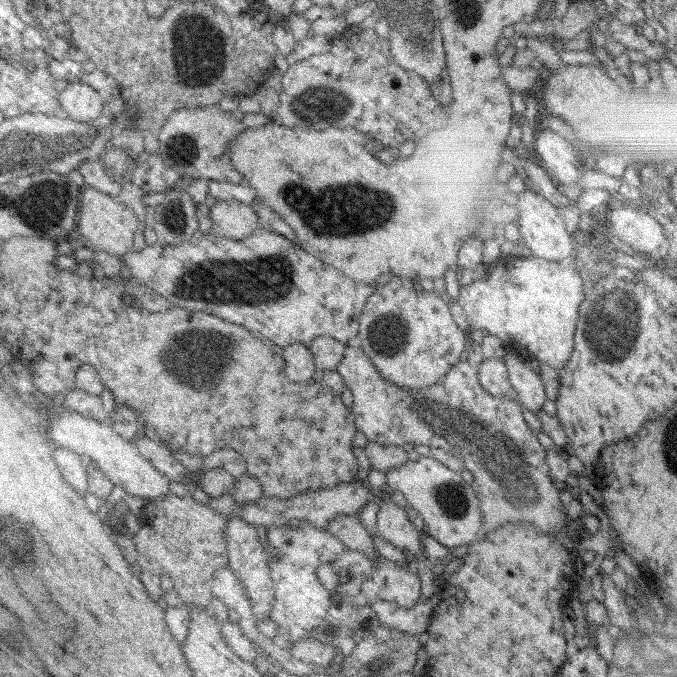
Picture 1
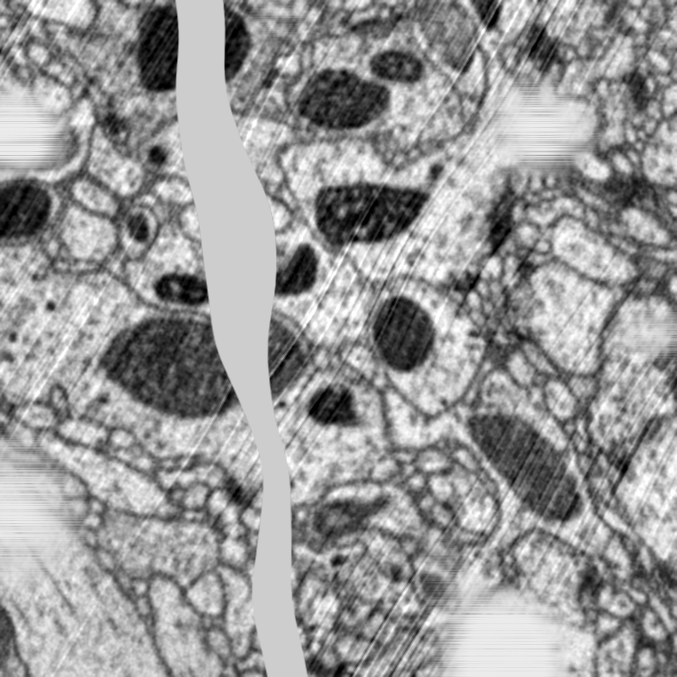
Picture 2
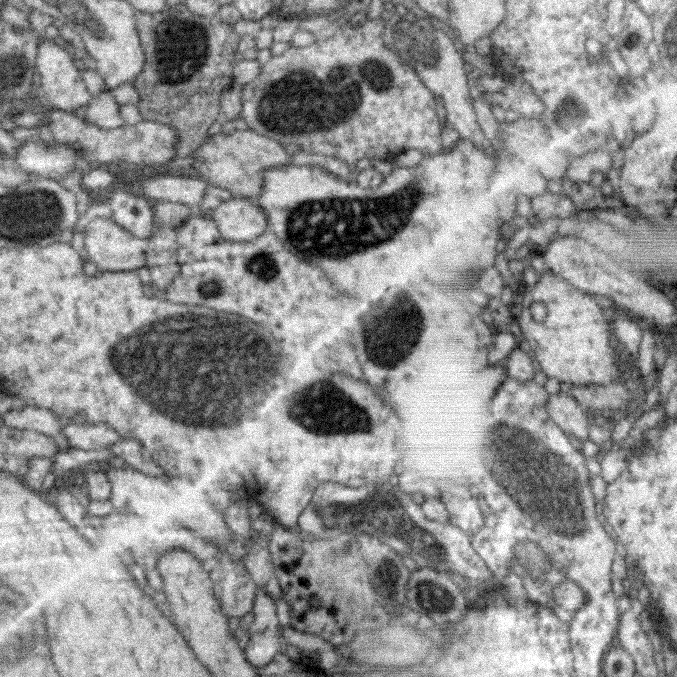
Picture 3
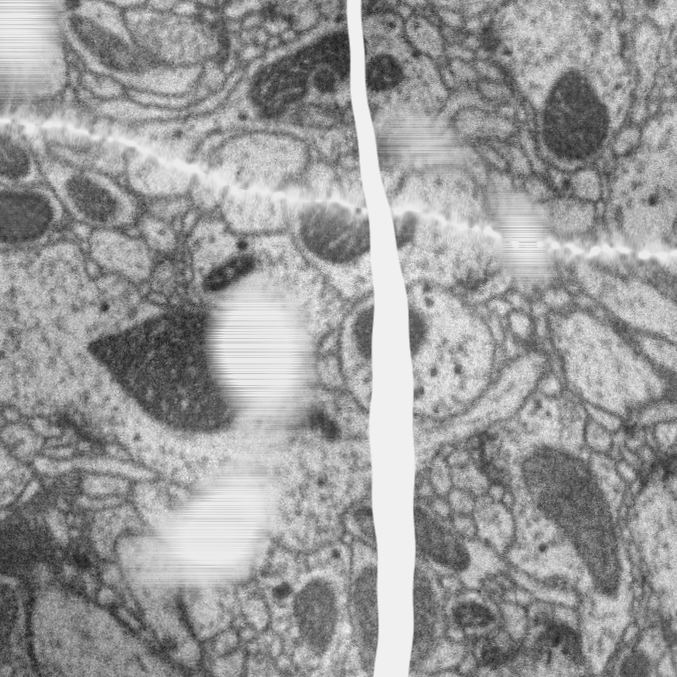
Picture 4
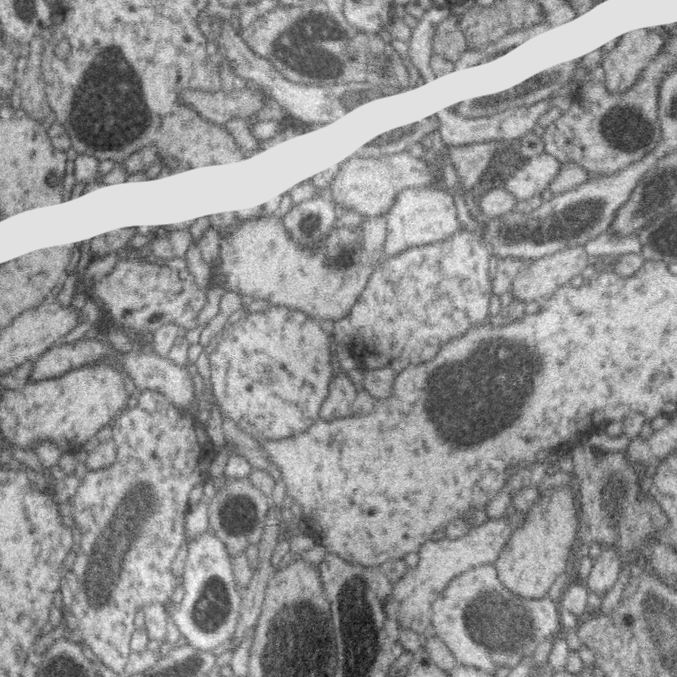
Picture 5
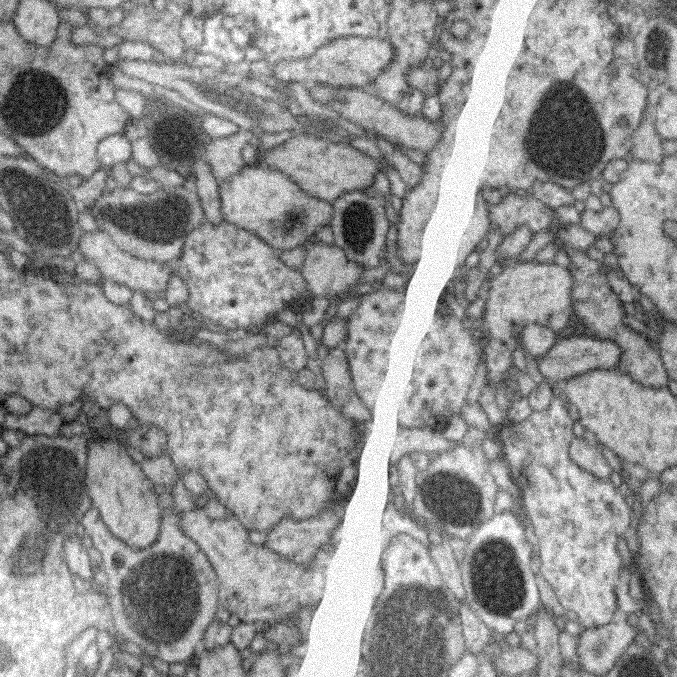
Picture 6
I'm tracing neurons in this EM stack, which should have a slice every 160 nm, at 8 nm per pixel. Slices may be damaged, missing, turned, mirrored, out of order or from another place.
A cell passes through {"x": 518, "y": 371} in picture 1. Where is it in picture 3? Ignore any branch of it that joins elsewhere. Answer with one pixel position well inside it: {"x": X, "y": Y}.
{"x": 568, "y": 414}

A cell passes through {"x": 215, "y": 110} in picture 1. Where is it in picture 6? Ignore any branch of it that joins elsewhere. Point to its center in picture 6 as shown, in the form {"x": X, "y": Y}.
{"x": 323, "y": 169}

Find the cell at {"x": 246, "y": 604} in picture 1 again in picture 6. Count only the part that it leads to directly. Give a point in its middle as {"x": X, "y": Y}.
{"x": 166, "y": 598}

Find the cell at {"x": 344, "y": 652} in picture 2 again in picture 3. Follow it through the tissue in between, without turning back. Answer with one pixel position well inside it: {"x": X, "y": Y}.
{"x": 398, "y": 644}

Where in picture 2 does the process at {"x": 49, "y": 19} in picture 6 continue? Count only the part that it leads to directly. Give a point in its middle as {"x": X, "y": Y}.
{"x": 52, "y": 98}

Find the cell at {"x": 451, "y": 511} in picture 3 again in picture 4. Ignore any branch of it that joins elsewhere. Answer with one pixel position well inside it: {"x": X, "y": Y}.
{"x": 494, "y": 524}

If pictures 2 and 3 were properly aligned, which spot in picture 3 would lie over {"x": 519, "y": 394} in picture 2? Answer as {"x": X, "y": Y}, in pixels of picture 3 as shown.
{"x": 507, "y": 391}

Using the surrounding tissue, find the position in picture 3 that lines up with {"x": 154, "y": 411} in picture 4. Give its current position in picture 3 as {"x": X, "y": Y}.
{"x": 166, "y": 413}

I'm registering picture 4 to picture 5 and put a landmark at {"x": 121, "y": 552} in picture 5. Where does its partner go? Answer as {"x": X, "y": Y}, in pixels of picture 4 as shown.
{"x": 585, "y": 538}

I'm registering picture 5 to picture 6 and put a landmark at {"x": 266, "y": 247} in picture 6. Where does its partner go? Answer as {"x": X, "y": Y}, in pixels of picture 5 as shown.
{"x": 402, "y": 266}

